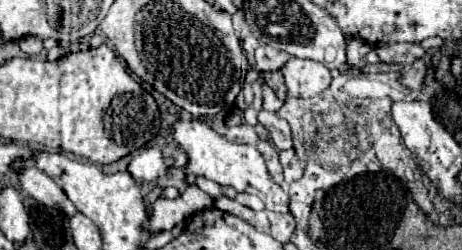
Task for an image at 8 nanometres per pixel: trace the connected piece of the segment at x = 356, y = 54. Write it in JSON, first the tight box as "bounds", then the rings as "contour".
{"bounds":[346,38,370,68],"contour":[[[354,38],[354,40],[348,44],[348,52],[346,52],[346,56],[348,56],[346,62],[348,62],[348,66],[350,66],[350,68],[358,68],[368,52],[370,52],[370,46],[368,46],[364,40],[356,40],[356,38]]]}

